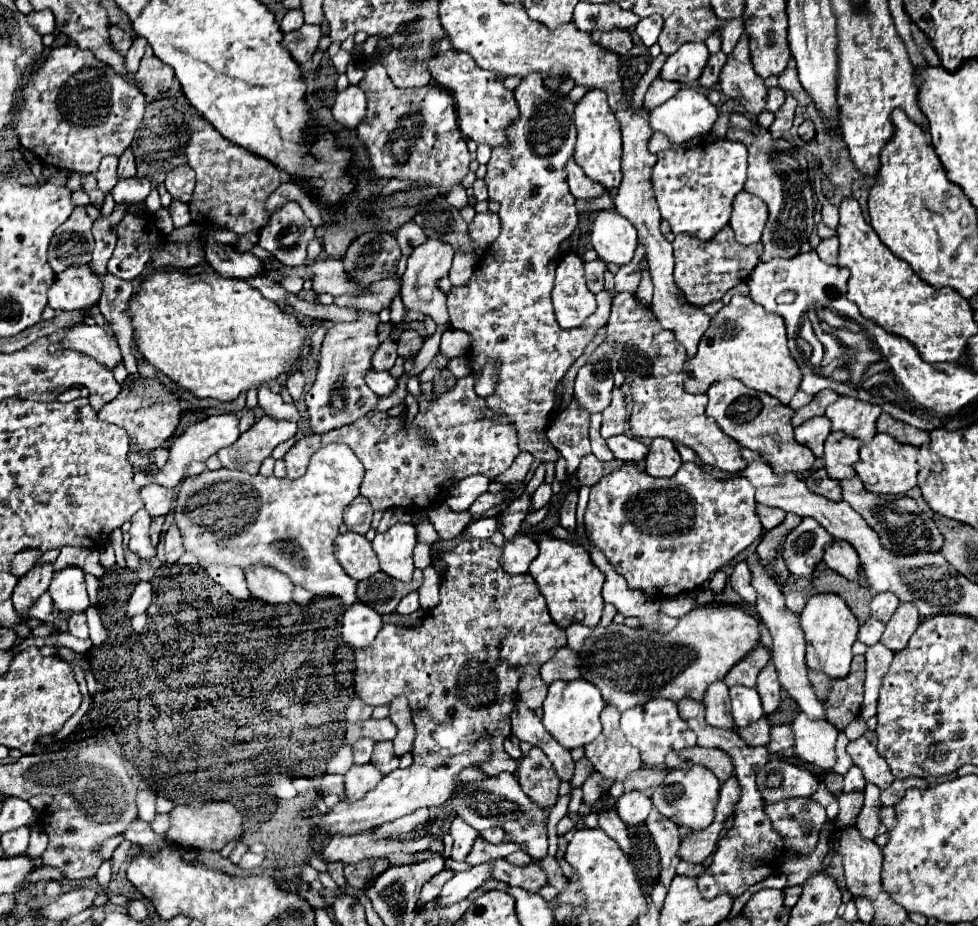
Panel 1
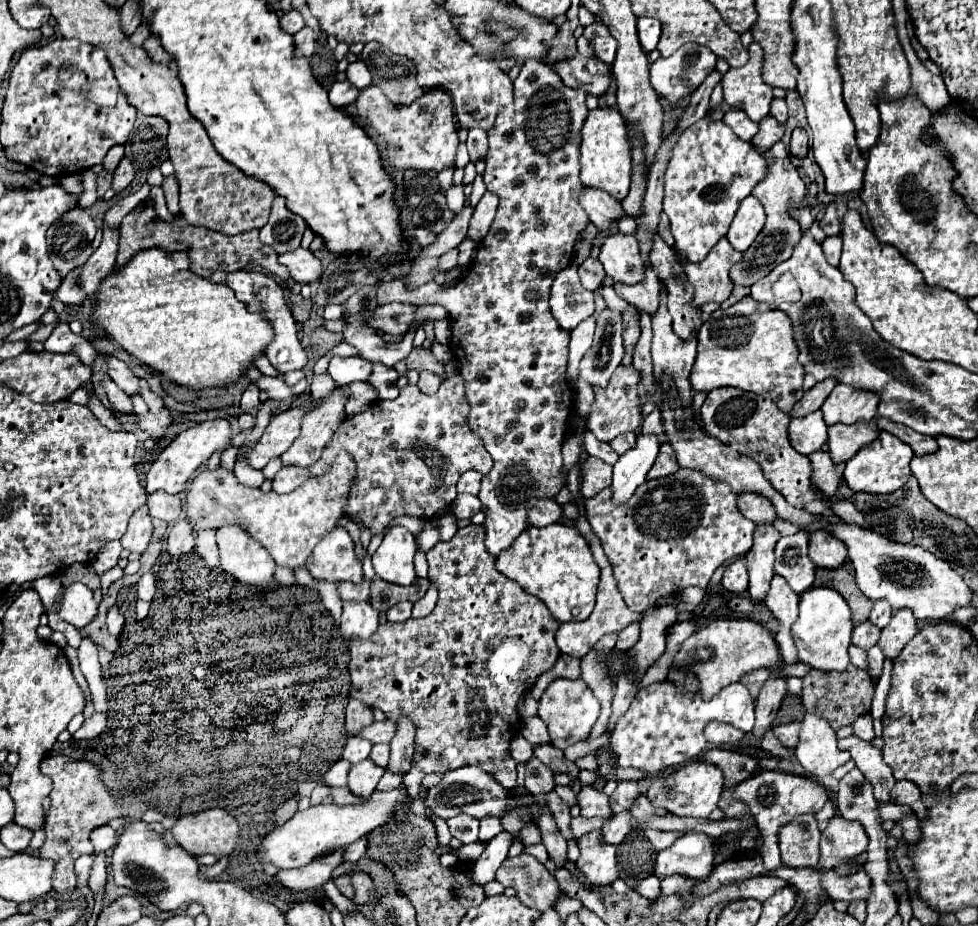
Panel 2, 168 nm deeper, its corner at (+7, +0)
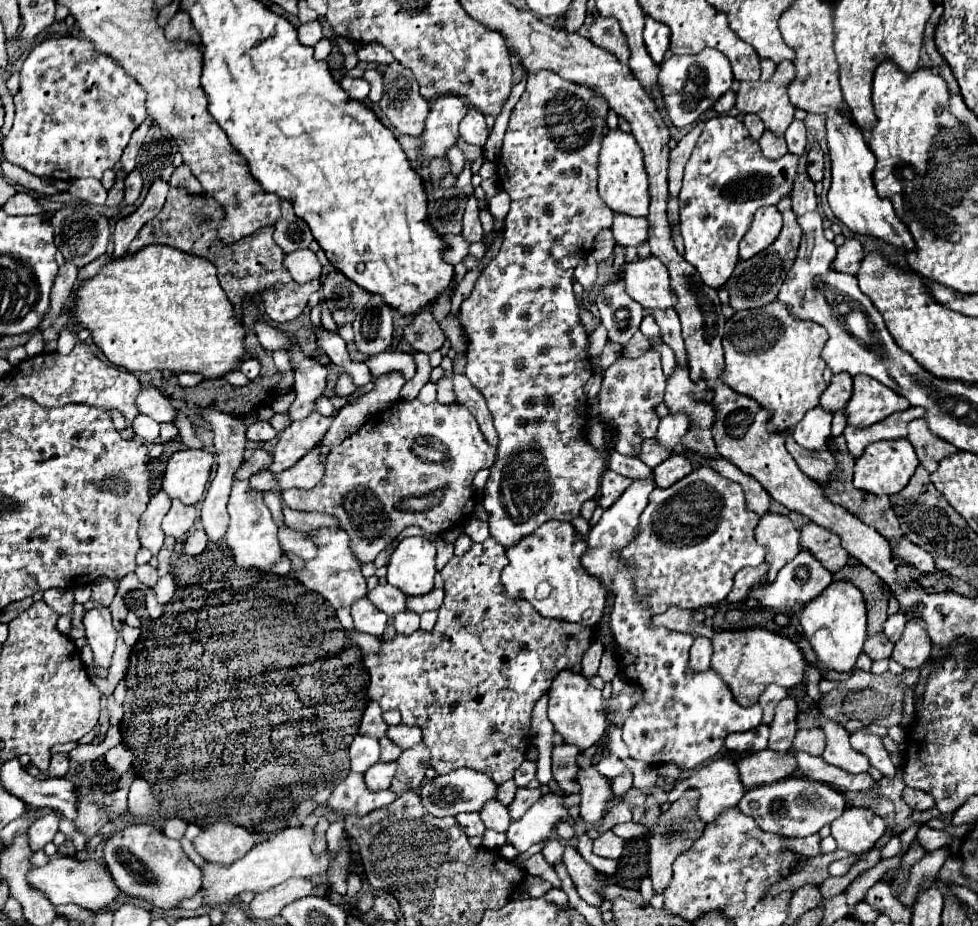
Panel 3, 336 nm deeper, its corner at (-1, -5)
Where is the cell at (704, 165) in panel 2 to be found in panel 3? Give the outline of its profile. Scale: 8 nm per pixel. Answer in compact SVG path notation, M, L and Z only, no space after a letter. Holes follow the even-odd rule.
M729 114L715 116L705 122L697 146L685 166L683 188L679 194L679 204L681 204L679 228L685 240L685 260L691 266L695 266L705 286L721 288L729 280L735 264L739 262L739 242L747 234L755 212L763 206L775 206L785 196L791 194L797 176L797 164L799 160L793 154L785 154L785 158L779 160L767 160L761 154L759 144L749 136L743 122L739 122Z

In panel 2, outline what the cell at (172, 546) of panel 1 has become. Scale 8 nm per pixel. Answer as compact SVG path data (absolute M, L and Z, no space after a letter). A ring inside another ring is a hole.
M179 519L179 521L171 527L165 545L167 545L167 553L173 555L173 557L185 555L185 553L189 553L189 551L195 547L195 539L193 539L193 535L191 535L191 529L189 529L187 519Z

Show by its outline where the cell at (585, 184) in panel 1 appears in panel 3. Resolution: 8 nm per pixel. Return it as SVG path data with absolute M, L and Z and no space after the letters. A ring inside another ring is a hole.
M615 214L611 230L613 230L615 242L621 246L639 246L649 240L649 220L647 218Z

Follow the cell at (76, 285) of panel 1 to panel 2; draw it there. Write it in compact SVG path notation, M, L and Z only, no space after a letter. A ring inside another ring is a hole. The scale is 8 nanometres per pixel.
M103 229L103 241L99 249L89 257L89 261L81 267L79 287L91 297L101 281L113 271L113 259L117 255L117 229Z

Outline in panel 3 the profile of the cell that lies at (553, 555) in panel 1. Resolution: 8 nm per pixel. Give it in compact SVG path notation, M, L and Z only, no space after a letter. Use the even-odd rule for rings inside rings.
M545 522L533 534L521 538L507 550L509 564L501 572L505 596L531 602L545 618L595 626L603 616L607 594L601 590L601 582L597 582L597 578L589 578L589 574L585 574L579 564L581 554L585 554L585 540L575 534L571 524Z

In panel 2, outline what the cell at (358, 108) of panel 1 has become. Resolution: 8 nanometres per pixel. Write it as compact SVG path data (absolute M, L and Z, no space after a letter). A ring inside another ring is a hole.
M341 81L341 83L335 83L329 91L329 101L333 107L337 109L343 109L347 105L353 105L359 97L359 89L355 85L351 85L349 81Z

